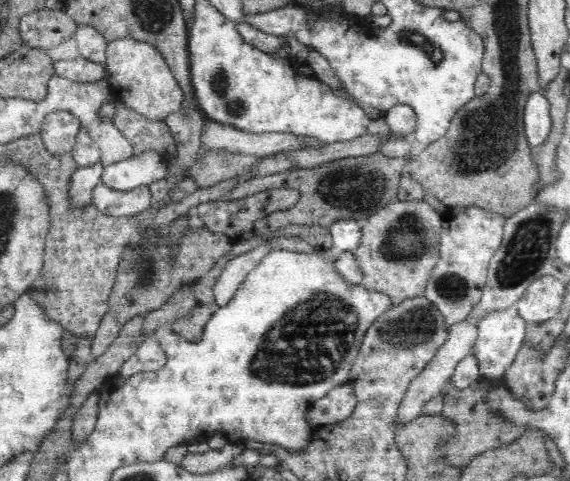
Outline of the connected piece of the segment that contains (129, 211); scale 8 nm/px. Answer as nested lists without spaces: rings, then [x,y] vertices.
[[[99,182],[93,188],[92,202],[107,216],[133,217],[152,206],[152,193],[149,186],[139,186],[131,192],[116,192]]]

